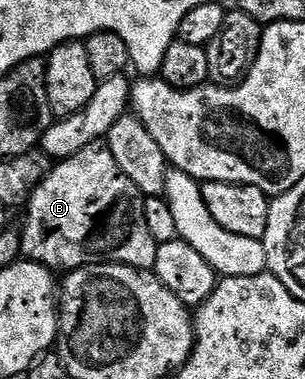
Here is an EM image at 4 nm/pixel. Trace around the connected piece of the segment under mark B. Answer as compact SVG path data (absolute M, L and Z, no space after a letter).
M102 142L56 162L27 202L25 214L21 251L32 264L48 269L63 267L68 272L106 257L126 267L151 271L157 261L159 244L146 224L140 196Z

